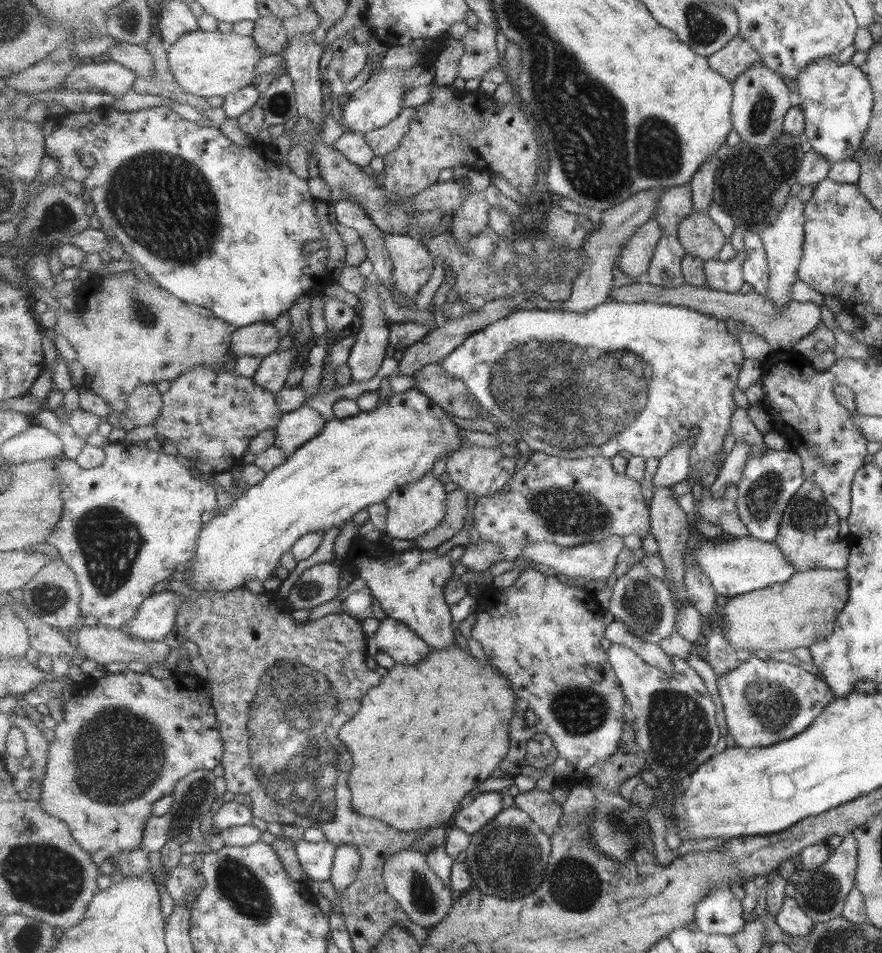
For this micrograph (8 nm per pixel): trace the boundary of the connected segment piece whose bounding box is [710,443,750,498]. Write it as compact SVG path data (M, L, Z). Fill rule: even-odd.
M735 443L728 456L724 459L722 469L718 479L710 486L710 491L714 498L721 498L728 492L730 484L733 487L739 482L742 470L750 453L750 445L745 443Z

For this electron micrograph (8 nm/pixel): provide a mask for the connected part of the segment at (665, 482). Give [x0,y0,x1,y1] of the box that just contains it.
[652,441,693,490]

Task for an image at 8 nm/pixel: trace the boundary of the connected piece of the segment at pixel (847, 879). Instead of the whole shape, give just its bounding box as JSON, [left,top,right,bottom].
[792,833,856,922]

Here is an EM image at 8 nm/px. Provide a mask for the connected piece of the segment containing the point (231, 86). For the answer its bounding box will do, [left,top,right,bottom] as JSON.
[168,29,265,98]

